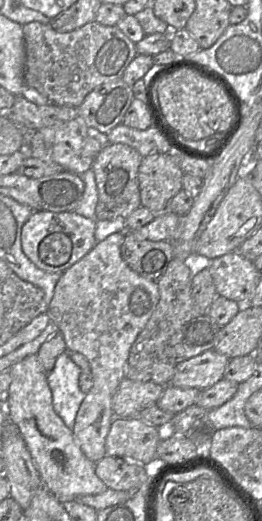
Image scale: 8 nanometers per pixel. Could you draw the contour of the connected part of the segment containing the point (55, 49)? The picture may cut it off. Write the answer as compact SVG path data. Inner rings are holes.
M37 21L26 23L22 26L26 49L24 83L37 89L50 102L57 105L78 107L86 95L95 87L105 82L122 78L125 69L138 54L135 43L116 25L108 26L97 21L91 21L68 32L58 32L49 23Z

